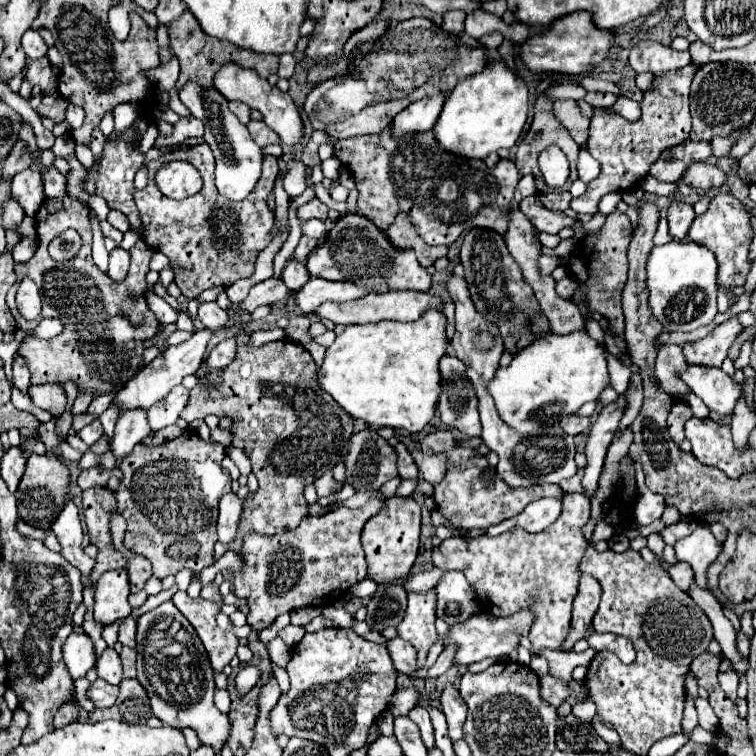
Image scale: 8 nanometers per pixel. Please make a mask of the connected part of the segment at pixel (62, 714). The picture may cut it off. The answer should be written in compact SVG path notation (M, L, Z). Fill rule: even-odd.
M64 703L64 707L60 707L60 709L58 709L58 713L54 715L54 727L64 727L66 723L76 721L76 715L78 715L78 707L76 707L76 703L68 703L68 705Z

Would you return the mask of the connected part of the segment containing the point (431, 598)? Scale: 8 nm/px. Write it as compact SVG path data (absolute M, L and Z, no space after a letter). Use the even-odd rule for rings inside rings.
M434 589L424 595L410 593L406 615L396 629L404 641L410 641L416 647L420 665L424 665L428 649L436 641L434 621L436 621L436 593L434 593Z

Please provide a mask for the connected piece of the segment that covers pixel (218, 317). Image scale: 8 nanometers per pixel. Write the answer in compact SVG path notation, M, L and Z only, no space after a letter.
M202 303L198 309L198 319L206 329L218 331L224 327L224 321L228 321L228 313L216 303Z

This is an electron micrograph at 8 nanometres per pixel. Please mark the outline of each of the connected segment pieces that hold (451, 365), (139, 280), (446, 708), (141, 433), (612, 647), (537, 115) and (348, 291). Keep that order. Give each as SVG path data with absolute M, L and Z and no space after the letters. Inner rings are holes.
M454 357L440 359L440 401L438 411L444 425L458 429L468 437L480 437L478 399L466 377L466 365Z
M64 197L64 199L56 199L56 209L52 207L44 207L38 211L36 215L36 233L38 233L38 249L34 253L34 257L26 263L16 263L14 271L16 271L16 283L14 289L8 291L6 295L6 303L16 319L16 327L22 329L26 333L18 355L26 359L26 365L30 369L30 383L32 385L40 385L40 383L52 383L52 381L74 381L78 385L78 391L92 391L92 397L100 397L106 393L112 393L116 389L120 389L122 385L126 385L126 379L132 379L138 371L138 365L142 363L144 357L144 343L146 341L154 341L158 335L158 319L154 317L154 313L148 309L146 303L146 273L148 273L148 263L152 257L152 247L148 249L148 245L144 241L136 241L136 245L132 247L132 263L130 263L130 271L128 277L120 283L112 281L106 273L102 273L90 255L90 239L92 239L92 229L90 229L90 219L88 219L88 209L86 203L74 199L74 197ZM66 229L76 229L82 237L82 249L80 253L70 259L70 261L54 261L48 255L48 243ZM22 279L32 279L42 295L42 315L40 319L46 317L56 317L64 323L64 331L60 335L56 335L50 341L42 341L36 335L32 335L32 331L36 329L34 321L24 321L22 315L16 309L14 303L14 295L16 295L16 287L20 285ZM130 295L136 297L136 301L130 301ZM120 315L126 317L128 321L150 321L148 325L136 325L136 347L134 351L122 351L118 349L112 339L106 335L106 323L110 317Z
M446 685L442 691L442 697L440 697L440 703L442 703L442 713L448 719L450 739L454 743L464 737L462 725L466 721L466 701L460 697L460 693L454 685Z
M142 409L136 411L126 411L114 429L114 437L110 443L110 451L114 453L116 459L116 469L120 467L120 461L126 453L132 453L134 445L140 443L146 435L150 435L150 425L146 421L146 415Z
M592 633L588 637L588 643L594 651L610 651L610 653L616 653L618 659L622 663L632 663L636 653L634 653L634 647L632 643L622 637L622 635L612 635L612 633Z
M540 93L540 95L538 95L538 99L536 99L536 103L534 103L533 106L533 112L532 127L530 127L530 131L526 133L526 137L522 139L522 143L520 143L520 147L518 147L518 153L516 153L516 167L518 167L518 171L520 171L522 175L526 175L526 173L534 173L534 175L536 175L538 191L542 191L542 193L552 191L550 187L546 187L544 181L540 181L540 175L538 175L538 155L540 155L548 145L558 145L558 147L566 153L566 157L568 157L568 161L570 161L570 177L568 177L568 183L566 183L566 187L564 187L564 189L568 189L568 185L578 177L578 173L576 173L576 157L578 157L580 147L572 141L568 129L564 129L564 127L560 125L560 121L554 117L554 113L552 113L552 99L550 99L546 93Z
M312 277L300 291L294 293L294 303L304 315L308 315L316 309L316 305L322 305L324 301L340 303L364 295L368 295L368 291L350 281L326 281Z

